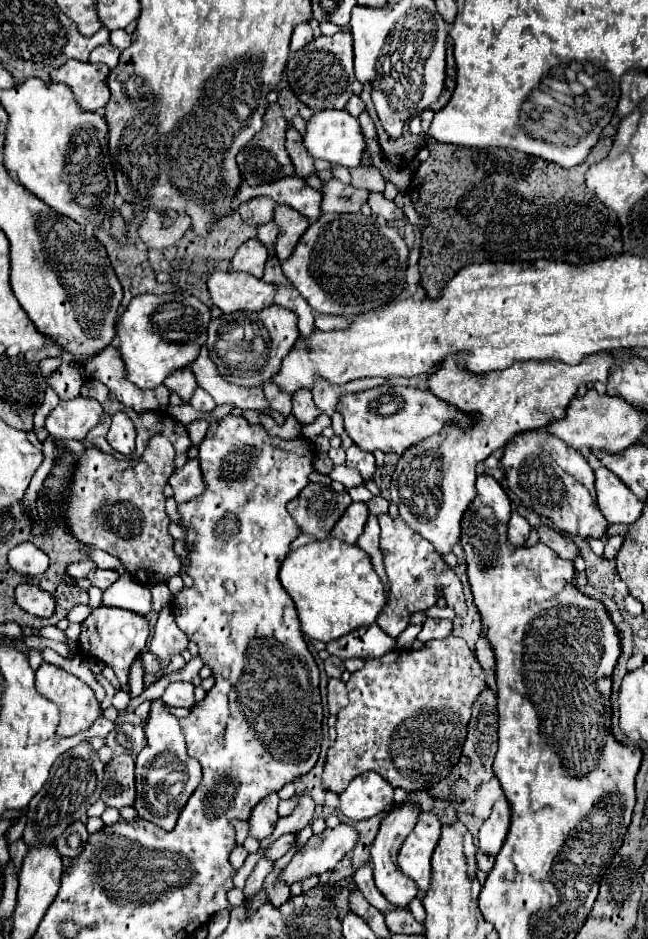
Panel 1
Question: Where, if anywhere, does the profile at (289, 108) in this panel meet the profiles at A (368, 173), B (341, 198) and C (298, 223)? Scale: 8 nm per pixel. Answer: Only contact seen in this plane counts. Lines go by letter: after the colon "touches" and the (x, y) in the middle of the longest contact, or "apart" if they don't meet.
A: apart
B: apart
C: apart

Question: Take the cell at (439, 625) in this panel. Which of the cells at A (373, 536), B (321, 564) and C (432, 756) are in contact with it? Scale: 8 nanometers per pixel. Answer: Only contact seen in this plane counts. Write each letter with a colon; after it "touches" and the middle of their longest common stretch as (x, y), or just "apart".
A: apart
B: apart
C: touches (438, 639)

